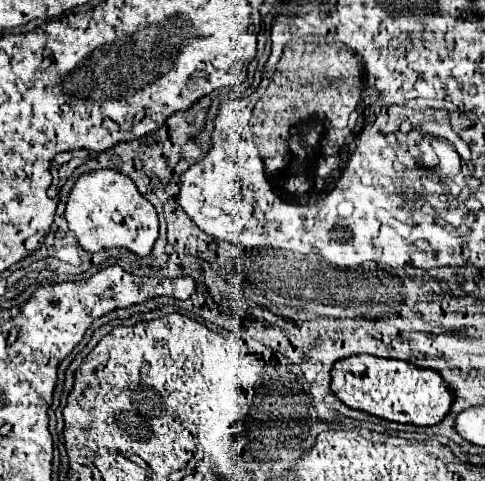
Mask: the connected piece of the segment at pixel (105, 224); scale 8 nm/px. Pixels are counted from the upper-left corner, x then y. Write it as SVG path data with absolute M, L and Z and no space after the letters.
M112 168L82 174L76 180L66 202L66 220L68 228L76 234L78 244L87 252L118 246L128 248L138 256L146 256L158 238L158 228L148 228L148 222L158 224L156 208L138 192L132 178L126 178L120 170Z

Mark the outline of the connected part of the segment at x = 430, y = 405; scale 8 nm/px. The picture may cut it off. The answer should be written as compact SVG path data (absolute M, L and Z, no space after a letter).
M348 356L332 368L332 392L350 408L358 408L390 422L404 422L416 426L432 426L442 422L454 404L454 390L440 376L438 370L418 368L406 360L376 358L376 356Z

